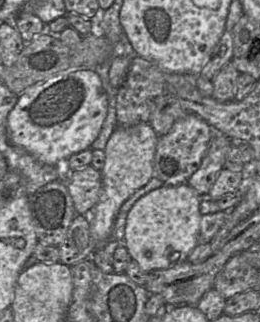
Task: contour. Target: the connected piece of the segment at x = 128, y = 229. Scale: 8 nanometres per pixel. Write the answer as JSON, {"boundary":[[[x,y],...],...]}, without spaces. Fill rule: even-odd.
{"boundary":[[[187,183],[178,186],[164,184],[133,205],[126,218],[123,245],[143,271],[168,269],[188,259],[199,244],[201,200],[202,197]]]}

